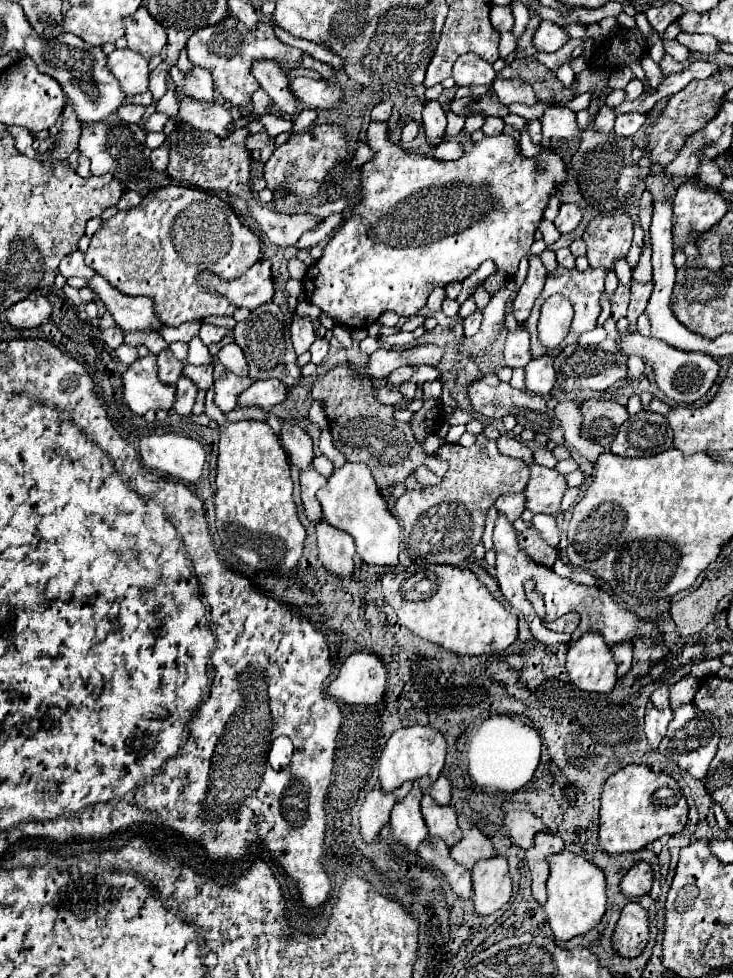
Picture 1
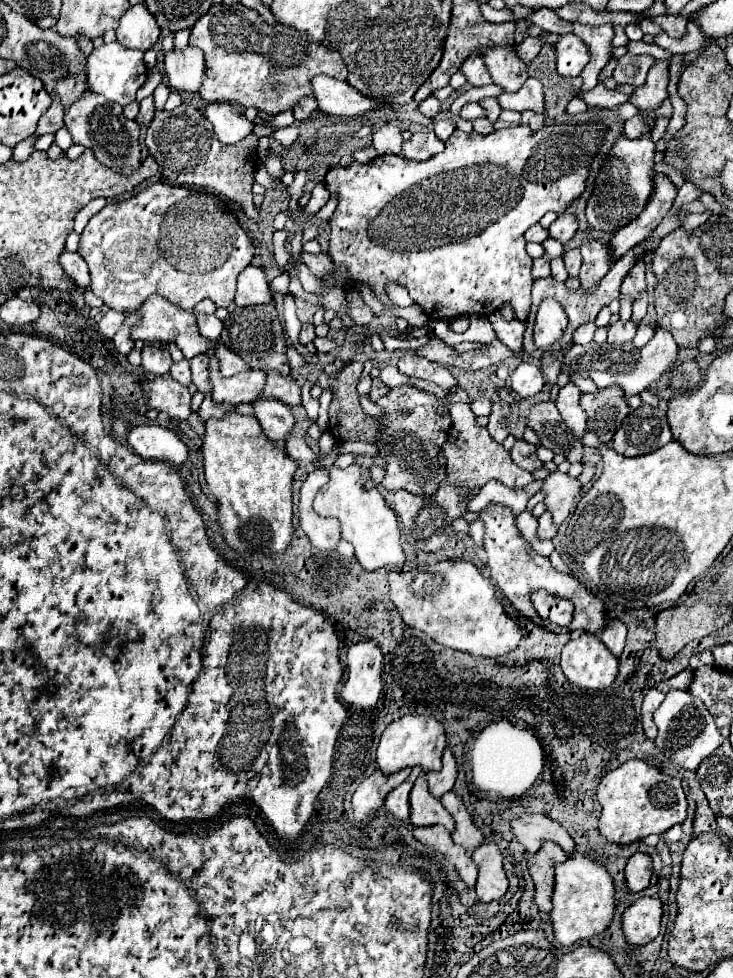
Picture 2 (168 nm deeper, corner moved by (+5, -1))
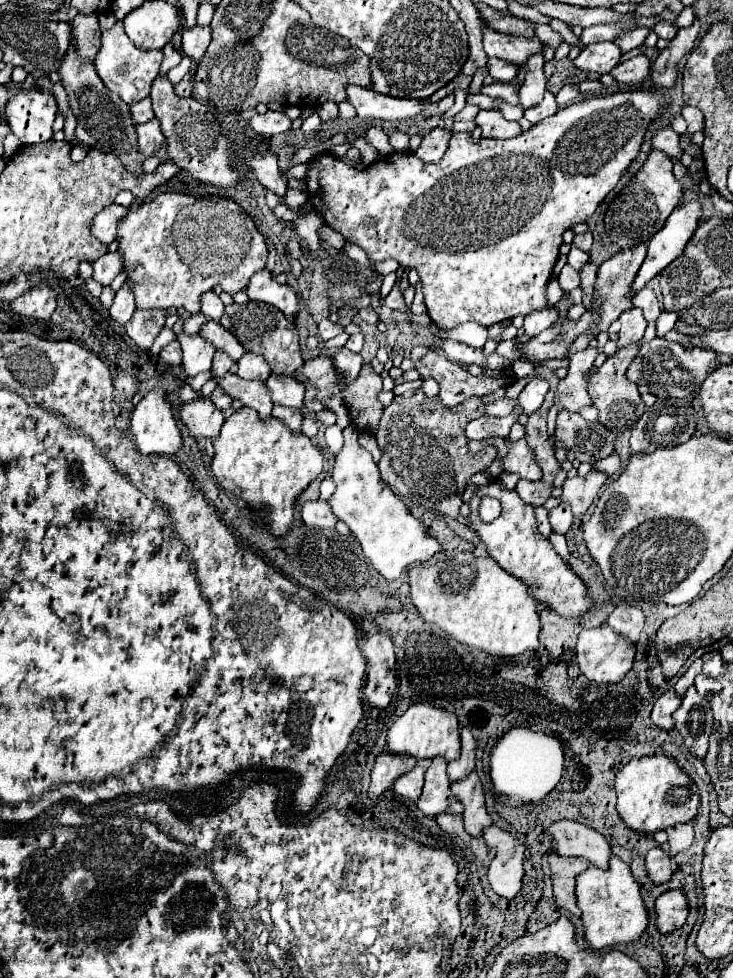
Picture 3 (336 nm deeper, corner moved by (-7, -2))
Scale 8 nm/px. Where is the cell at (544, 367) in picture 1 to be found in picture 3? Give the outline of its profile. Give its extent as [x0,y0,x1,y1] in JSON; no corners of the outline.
[518,376,550,416]

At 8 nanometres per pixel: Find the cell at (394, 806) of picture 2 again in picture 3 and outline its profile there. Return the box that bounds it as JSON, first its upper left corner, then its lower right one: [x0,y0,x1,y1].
[394,760,430,800]

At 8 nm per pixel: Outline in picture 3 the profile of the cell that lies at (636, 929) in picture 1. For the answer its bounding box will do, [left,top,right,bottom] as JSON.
[656,890,688,934]

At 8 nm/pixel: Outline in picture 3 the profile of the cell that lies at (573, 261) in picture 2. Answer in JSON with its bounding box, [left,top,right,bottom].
[580,262,598,308]

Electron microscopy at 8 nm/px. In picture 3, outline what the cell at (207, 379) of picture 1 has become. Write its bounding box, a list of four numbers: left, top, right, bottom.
[212,351,234,378]

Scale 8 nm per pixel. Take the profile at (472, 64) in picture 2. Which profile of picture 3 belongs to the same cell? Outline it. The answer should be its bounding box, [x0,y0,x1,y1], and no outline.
[488,58,518,82]

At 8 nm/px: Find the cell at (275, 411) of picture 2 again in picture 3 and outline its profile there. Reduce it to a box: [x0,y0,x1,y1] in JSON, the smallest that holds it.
[214,372,272,418]

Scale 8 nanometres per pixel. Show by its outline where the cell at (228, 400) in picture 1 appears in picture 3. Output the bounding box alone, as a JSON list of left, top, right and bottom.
[266,374,304,408]

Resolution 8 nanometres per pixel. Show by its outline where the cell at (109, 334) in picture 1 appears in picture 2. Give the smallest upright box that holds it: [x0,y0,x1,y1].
[98,311,124,339]

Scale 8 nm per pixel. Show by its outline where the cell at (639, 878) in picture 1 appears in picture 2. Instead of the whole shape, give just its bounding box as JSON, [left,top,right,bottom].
[626,853,652,893]

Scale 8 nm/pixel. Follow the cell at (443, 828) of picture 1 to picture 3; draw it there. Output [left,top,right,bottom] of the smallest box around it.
[416,756,462,816]

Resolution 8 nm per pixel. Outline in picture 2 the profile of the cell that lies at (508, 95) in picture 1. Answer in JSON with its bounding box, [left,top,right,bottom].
[484,47,528,93]

